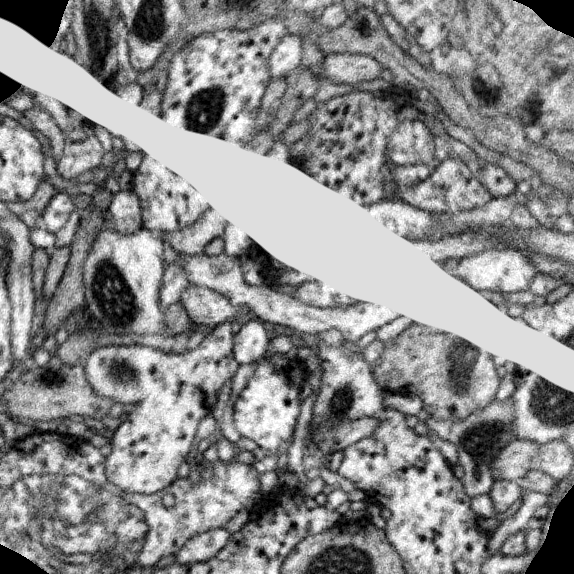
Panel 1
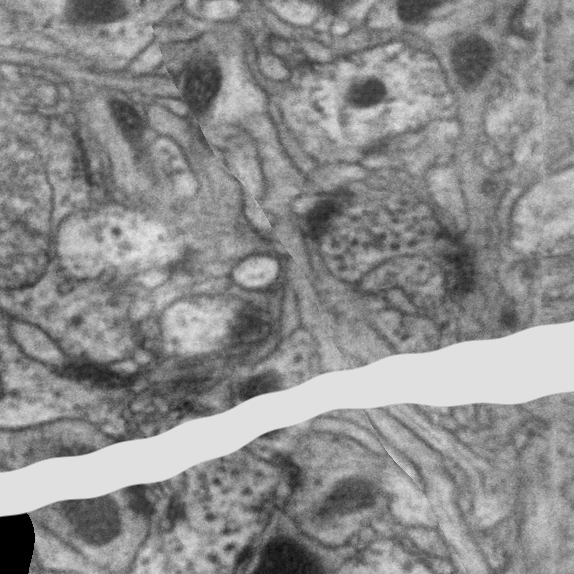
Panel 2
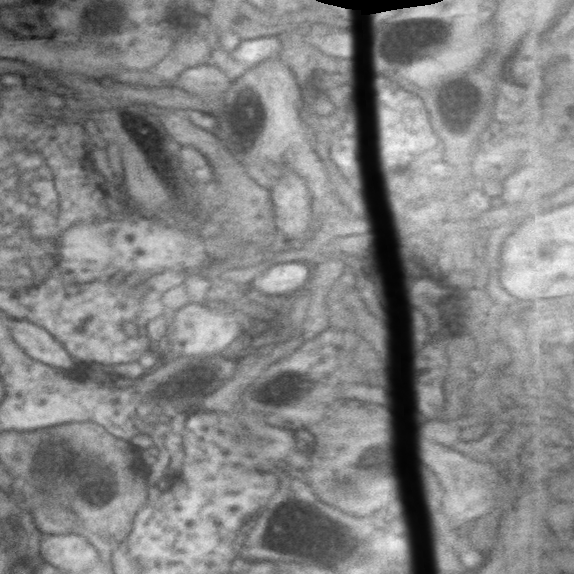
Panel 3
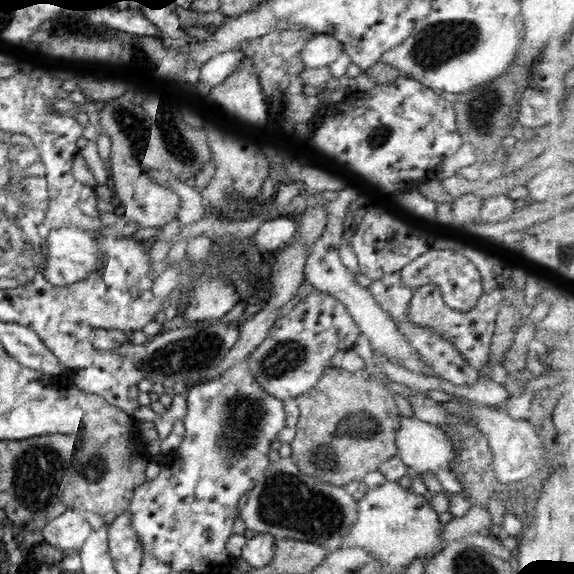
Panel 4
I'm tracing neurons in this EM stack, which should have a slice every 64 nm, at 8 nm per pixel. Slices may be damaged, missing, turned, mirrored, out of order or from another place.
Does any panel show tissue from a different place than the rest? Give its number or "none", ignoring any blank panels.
none

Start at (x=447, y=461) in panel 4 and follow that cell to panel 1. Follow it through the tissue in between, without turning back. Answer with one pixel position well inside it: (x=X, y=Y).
(x=503, y=270)

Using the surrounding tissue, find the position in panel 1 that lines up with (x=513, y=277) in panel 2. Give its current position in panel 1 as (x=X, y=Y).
(x=455, y=61)

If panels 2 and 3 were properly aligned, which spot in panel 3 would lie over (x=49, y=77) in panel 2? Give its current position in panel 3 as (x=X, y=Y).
(x=54, y=88)

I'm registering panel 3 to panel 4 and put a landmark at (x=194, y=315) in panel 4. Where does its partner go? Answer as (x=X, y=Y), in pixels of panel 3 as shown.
(x=191, y=349)

